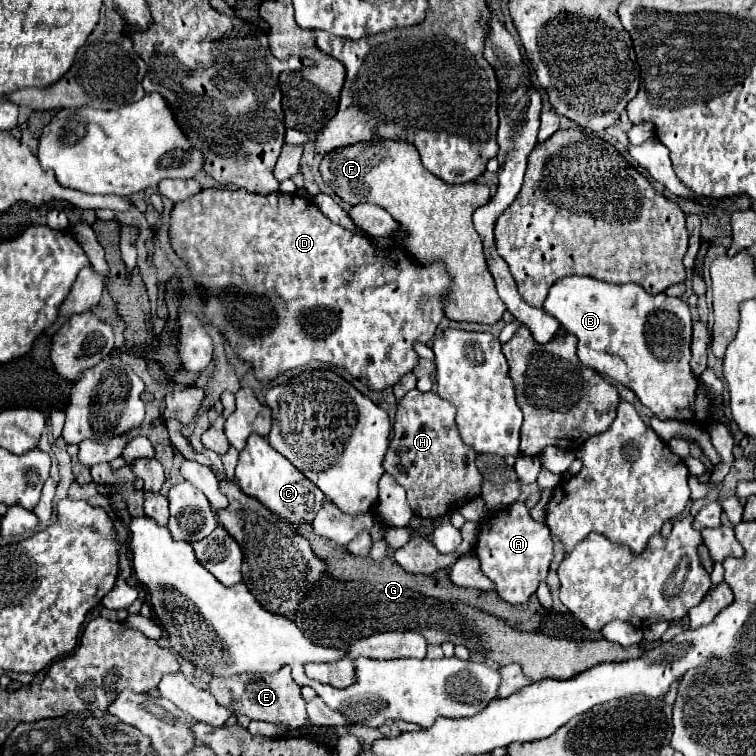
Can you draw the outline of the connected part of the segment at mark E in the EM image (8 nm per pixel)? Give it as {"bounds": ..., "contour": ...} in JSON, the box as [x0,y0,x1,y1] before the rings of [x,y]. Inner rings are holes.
{"bounds":[210,667,308,731],"contour":[[[288,667],[272,675],[240,675],[240,677],[230,677],[230,679],[212,677],[210,681],[210,693],[214,695],[214,699],[222,707],[228,707],[234,715],[268,721],[272,725],[286,725],[290,731],[300,729],[308,721],[306,701],[300,691],[302,687],[292,679]]]}

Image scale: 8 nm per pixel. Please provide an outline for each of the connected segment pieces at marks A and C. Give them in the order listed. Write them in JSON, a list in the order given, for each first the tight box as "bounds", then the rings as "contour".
[{"bounds":[474,501,552,603],"contour":[[[516,501],[508,509],[502,509],[484,517],[484,521],[480,523],[480,535],[474,551],[476,551],[476,557],[480,559],[482,573],[496,583],[496,593],[508,603],[526,603],[528,597],[538,589],[538,583],[546,579],[546,573],[552,561],[552,537],[548,527],[544,527],[544,523],[534,521],[526,511],[526,507]]]},{"bounds":[236,435,324,523],"contour":[[[262,435],[248,437],[246,447],[240,451],[236,479],[238,487],[246,495],[256,497],[272,513],[278,513],[290,523],[312,523],[316,511],[322,507],[324,501],[324,493],[310,479],[306,479],[284,455],[274,451]]]}]

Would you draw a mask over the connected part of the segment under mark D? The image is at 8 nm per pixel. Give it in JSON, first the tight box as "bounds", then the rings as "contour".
{"bounds":[168,189,450,389],"contour":[[[202,189],[198,195],[190,197],[184,203],[176,203],[172,213],[170,213],[170,227],[168,227],[168,237],[170,245],[176,251],[176,255],[188,265],[192,279],[200,285],[204,291],[204,317],[218,329],[218,333],[230,343],[234,355],[246,363],[252,365],[254,375],[258,381],[272,381],[278,375],[308,365],[310,361],[322,361],[328,365],[336,365],[346,369],[352,377],[362,379],[370,389],[386,389],[392,387],[400,381],[402,375],[410,373],[416,363],[418,355],[412,349],[414,341],[428,343],[436,331],[436,325],[444,317],[442,313],[442,301],[440,295],[448,287],[450,279],[444,271],[442,265],[432,265],[432,267],[416,267],[410,261],[410,255],[398,249],[390,249],[388,255],[376,253],[374,247],[360,237],[354,231],[348,231],[336,223],[332,223],[314,203],[306,201],[304,197],[298,195],[284,195],[284,193],[270,193],[270,195],[258,195],[258,193],[248,193],[244,189],[230,191],[230,189]]]}

